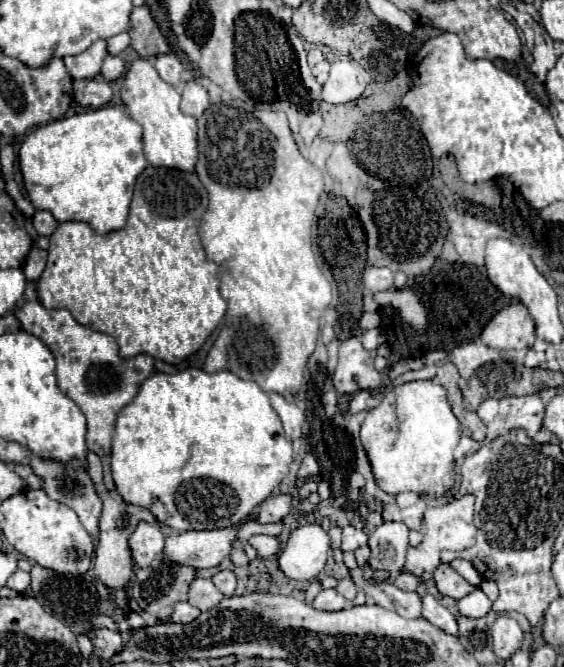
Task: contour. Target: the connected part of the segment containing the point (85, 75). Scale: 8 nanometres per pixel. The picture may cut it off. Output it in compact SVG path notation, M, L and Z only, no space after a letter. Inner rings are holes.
M98 39L84 53L74 57L64 57L64 63L72 79L94 79L96 75L100 75L106 55L108 55L106 41Z

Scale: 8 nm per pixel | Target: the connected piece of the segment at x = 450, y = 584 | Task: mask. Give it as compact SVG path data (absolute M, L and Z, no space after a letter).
M440 563L440 567L434 571L434 579L436 579L438 591L452 599L462 599L464 595L468 595L476 589L460 573L456 573L448 563Z

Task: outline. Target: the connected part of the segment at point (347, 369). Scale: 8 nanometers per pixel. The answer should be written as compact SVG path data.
M358 337L342 341L332 383L340 395L352 395L360 389L378 391L382 387L382 375L374 369L374 359Z

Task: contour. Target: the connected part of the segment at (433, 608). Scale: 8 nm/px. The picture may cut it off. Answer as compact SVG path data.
M424 595L422 597L422 603L424 603L424 611L422 611L422 617L426 621L430 621L434 627L450 633L450 635L458 635L458 625L456 625L456 619L454 615L440 605L440 601L432 595Z

